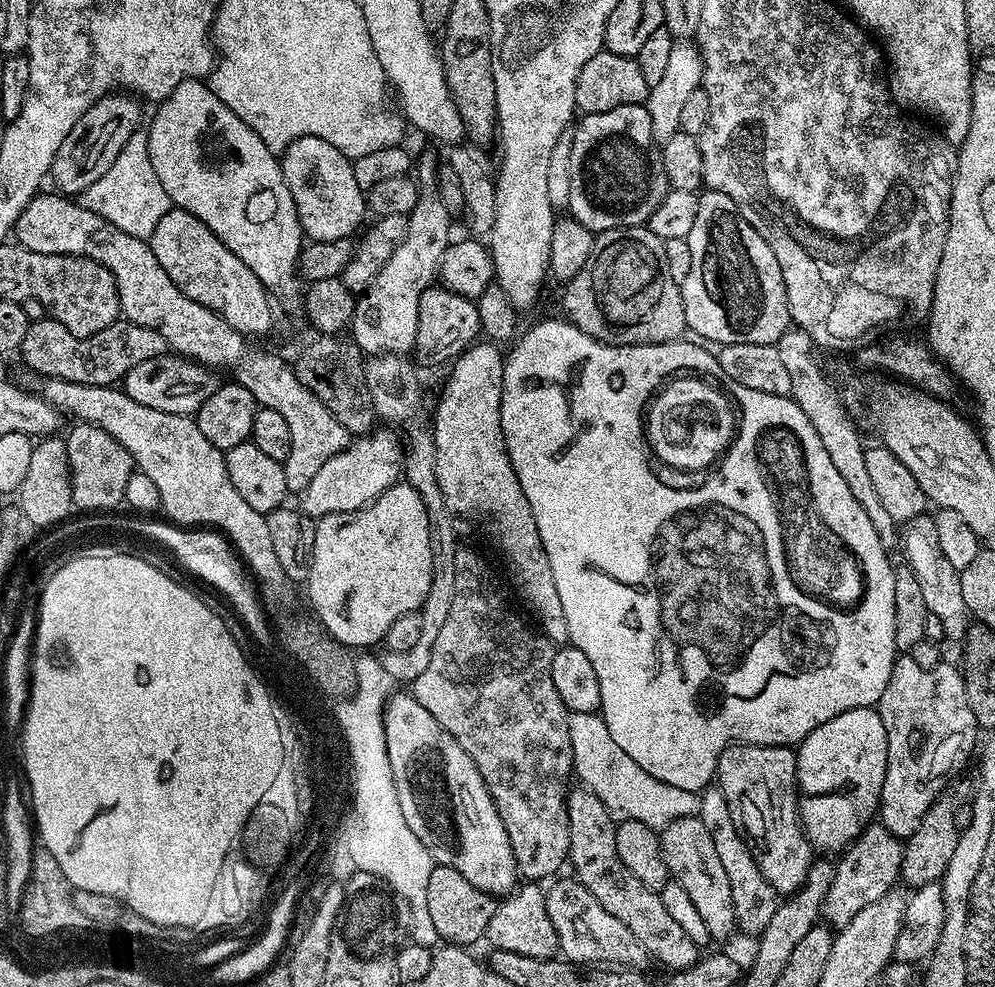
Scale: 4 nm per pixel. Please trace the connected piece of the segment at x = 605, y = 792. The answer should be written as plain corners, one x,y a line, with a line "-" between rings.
569,712
568,729
575,779
589,788
617,821
633,819
651,828
652,776
646,774
646,770
642,770
642,766
638,766
638,762
614,742
614,738
610,738
603,716
595,712

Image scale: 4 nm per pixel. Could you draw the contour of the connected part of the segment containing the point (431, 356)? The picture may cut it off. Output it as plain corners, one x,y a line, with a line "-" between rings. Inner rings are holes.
433,286
424,291
422,299
418,302
418,334
414,349
414,360
417,365
447,365
477,343
480,335
480,319
475,300
462,294
454,294
443,286

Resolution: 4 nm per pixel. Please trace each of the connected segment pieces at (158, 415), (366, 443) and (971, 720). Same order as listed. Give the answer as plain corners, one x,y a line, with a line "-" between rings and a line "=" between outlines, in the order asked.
49,379
43,384
44,400
53,404
57,411
73,416
73,421
106,430
132,455
133,465
158,486
160,508
169,521
180,526
207,526
223,534
260,584
285,584
284,571
278,566
274,546
270,543
265,513
254,510
254,506
248,505
242,494
234,490
234,482
230,482
230,474
226,474
224,452
206,440
193,417
138,406
134,398
116,386
103,388
=
377,427
367,436
355,437
347,448
331,456
326,466
310,478
310,486
306,486
299,497
299,507
304,515
319,518
335,512
353,512
377,500
387,488
397,483
402,476
405,449
401,437
392,432
395,431
391,427
=
910,654
897,655
890,670
890,682
886,682
886,690
882,690
878,711
882,726
886,726
888,743
888,765
882,782
878,820
886,830
890,830
890,834
907,838
918,830
918,826
922,826
926,810
930,810
940,793
949,787
952,772
967,766
976,748
976,715
974,710
970,710
970,698
966,698
964,678
957,665
955,668
948,662
942,662
937,668
923,668
914,662

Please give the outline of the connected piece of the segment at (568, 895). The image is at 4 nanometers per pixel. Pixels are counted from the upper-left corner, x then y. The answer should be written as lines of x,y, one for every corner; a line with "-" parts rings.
569,878
560,880
557,884
547,885
545,891
546,914
549,915
550,922
553,923
554,934
557,935
558,952
563,959
571,960
573,964
603,964
605,966
619,966
621,968
643,969
644,963
649,963
650,957
647,950
634,938
634,934
628,929
619,918
614,918
614,914
606,914
602,906
598,906
598,898
586,890
579,880

